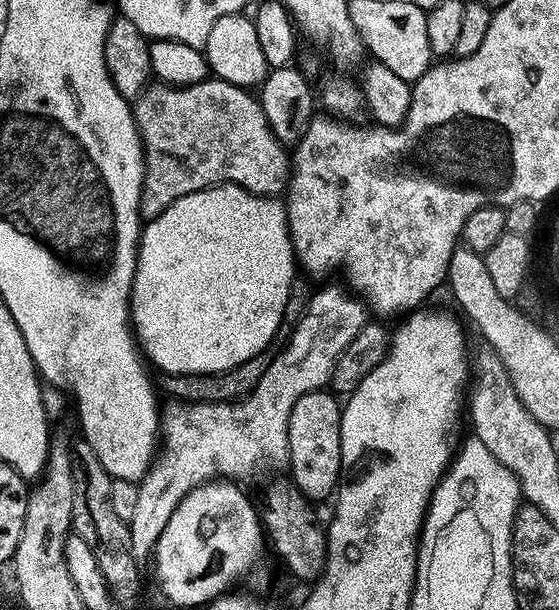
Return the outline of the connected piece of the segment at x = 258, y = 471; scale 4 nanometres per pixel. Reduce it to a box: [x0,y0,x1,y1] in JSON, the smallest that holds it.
[129,285,369,558]

